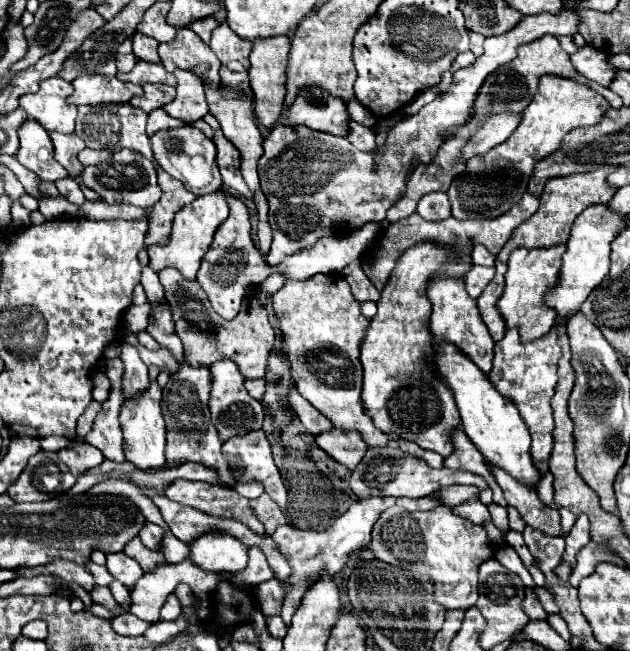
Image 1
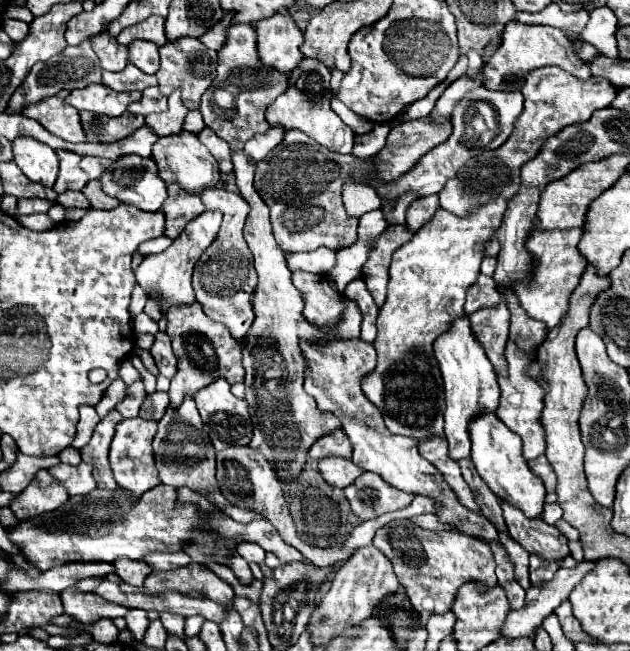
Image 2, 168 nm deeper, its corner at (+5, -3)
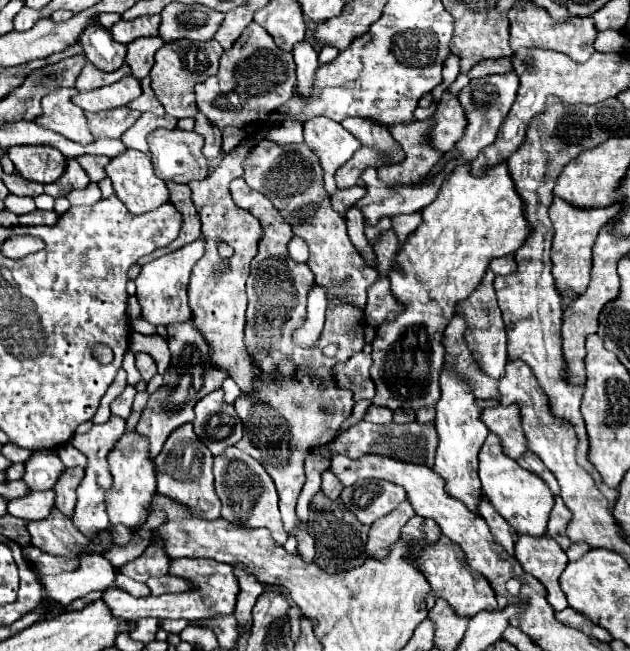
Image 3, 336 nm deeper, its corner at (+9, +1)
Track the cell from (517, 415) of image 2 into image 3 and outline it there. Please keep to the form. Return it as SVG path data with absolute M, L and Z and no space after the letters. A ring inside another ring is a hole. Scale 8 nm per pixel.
M497 404L493 408L483 410L483 422L487 422L487 428L495 434L499 434L503 442L503 450L509 454L509 458L517 460L527 452L527 438L523 434L521 426L521 412L517 404Z

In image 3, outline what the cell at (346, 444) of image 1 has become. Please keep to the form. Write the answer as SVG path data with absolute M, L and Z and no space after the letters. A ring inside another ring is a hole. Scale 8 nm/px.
M331 468L325 470L325 472L321 474L321 478L323 478L321 490L327 494L327 498L331 498L331 500L339 498L339 494L341 494L341 490L343 490L343 484L341 484L339 478L333 474L333 470L331 470Z

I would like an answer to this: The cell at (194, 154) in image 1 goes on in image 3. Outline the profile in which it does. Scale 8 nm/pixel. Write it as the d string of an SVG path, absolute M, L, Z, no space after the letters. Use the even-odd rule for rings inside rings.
M159 128L151 132L151 138L149 138L149 152L151 152L155 174L165 182L173 180L173 182L189 184L193 180L207 178L207 160L201 150L203 150L203 138L195 132L185 132L177 128L175 130Z

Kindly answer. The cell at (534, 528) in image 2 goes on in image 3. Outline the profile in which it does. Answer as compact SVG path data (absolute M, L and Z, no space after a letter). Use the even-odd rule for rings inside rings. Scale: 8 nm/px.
M517 534L515 542L515 558L521 562L523 570L533 574L547 590L547 602L555 610L567 608L567 598L559 588L559 576L567 566L567 554L561 544L543 534L539 538L529 534Z

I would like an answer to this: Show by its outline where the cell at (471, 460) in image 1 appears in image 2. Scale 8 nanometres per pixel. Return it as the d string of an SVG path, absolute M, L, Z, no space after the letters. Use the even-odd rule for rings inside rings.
M463 460L459 462L461 466L461 474L467 482L467 486L471 488L473 492L473 498L481 510L481 514L493 522L493 526L499 530L499 532L505 532L507 534L507 526L505 526L505 520L503 520L503 514L501 514L501 504L499 504L499 498L487 488L487 484L481 480L481 476L477 474L475 466L471 460Z

